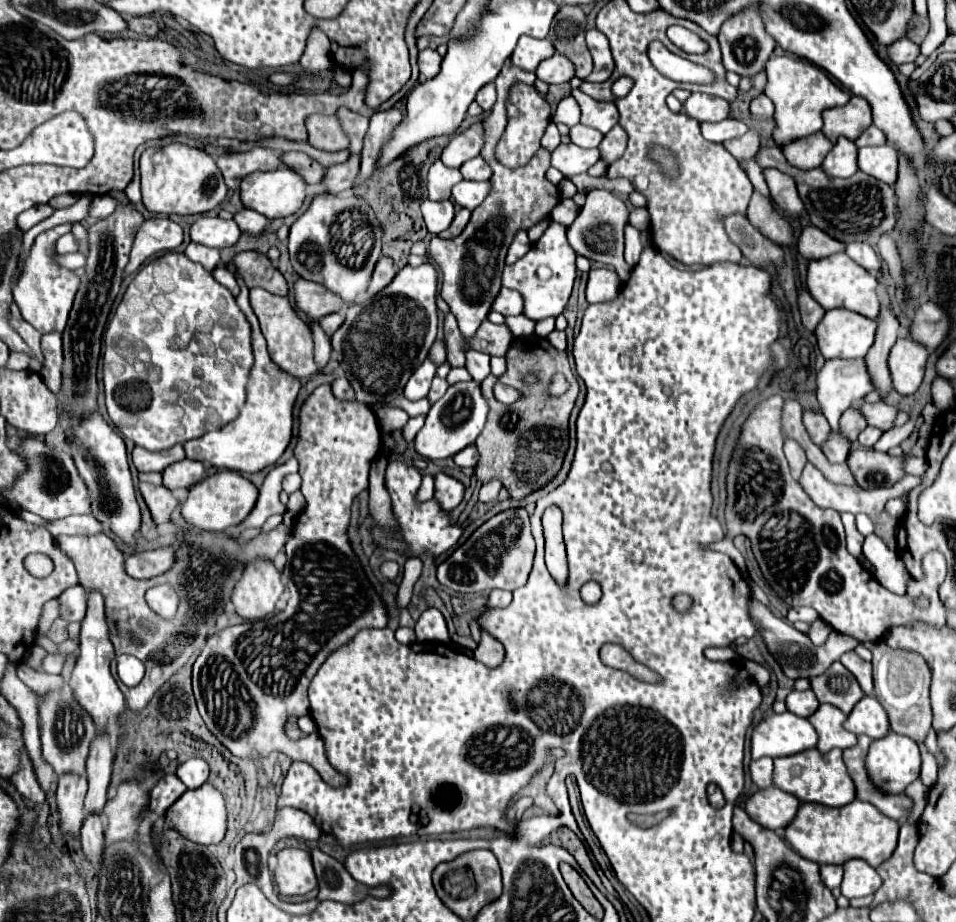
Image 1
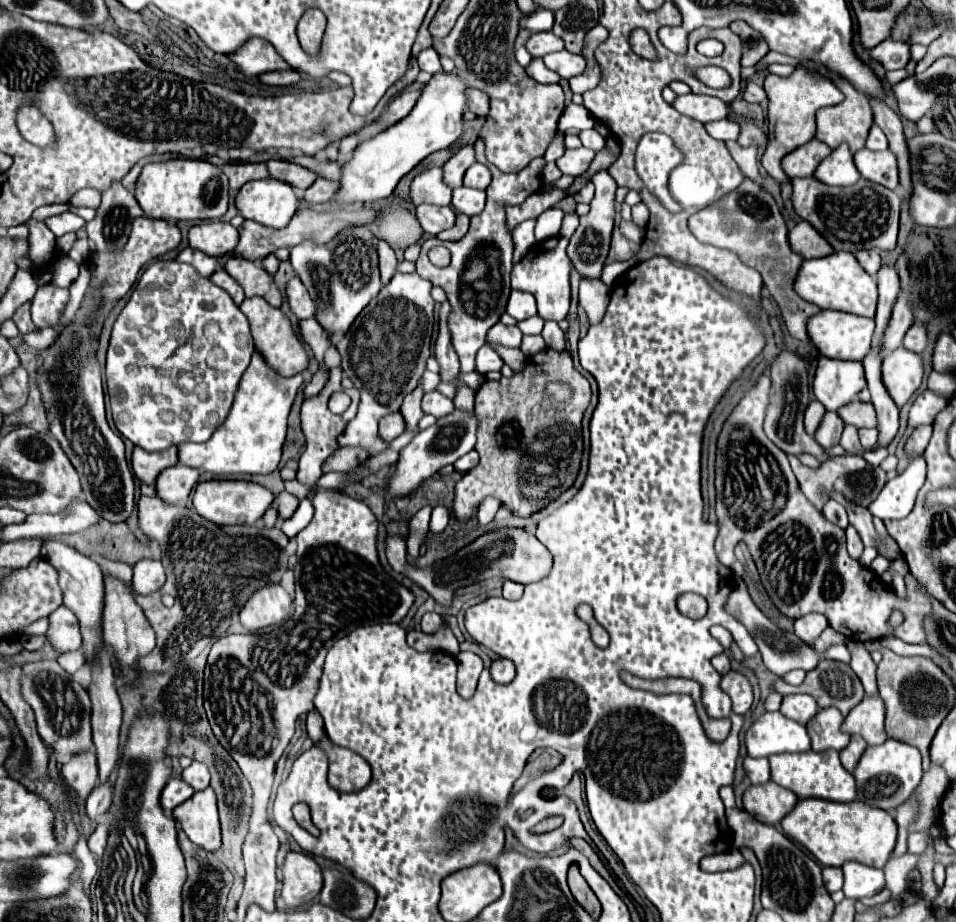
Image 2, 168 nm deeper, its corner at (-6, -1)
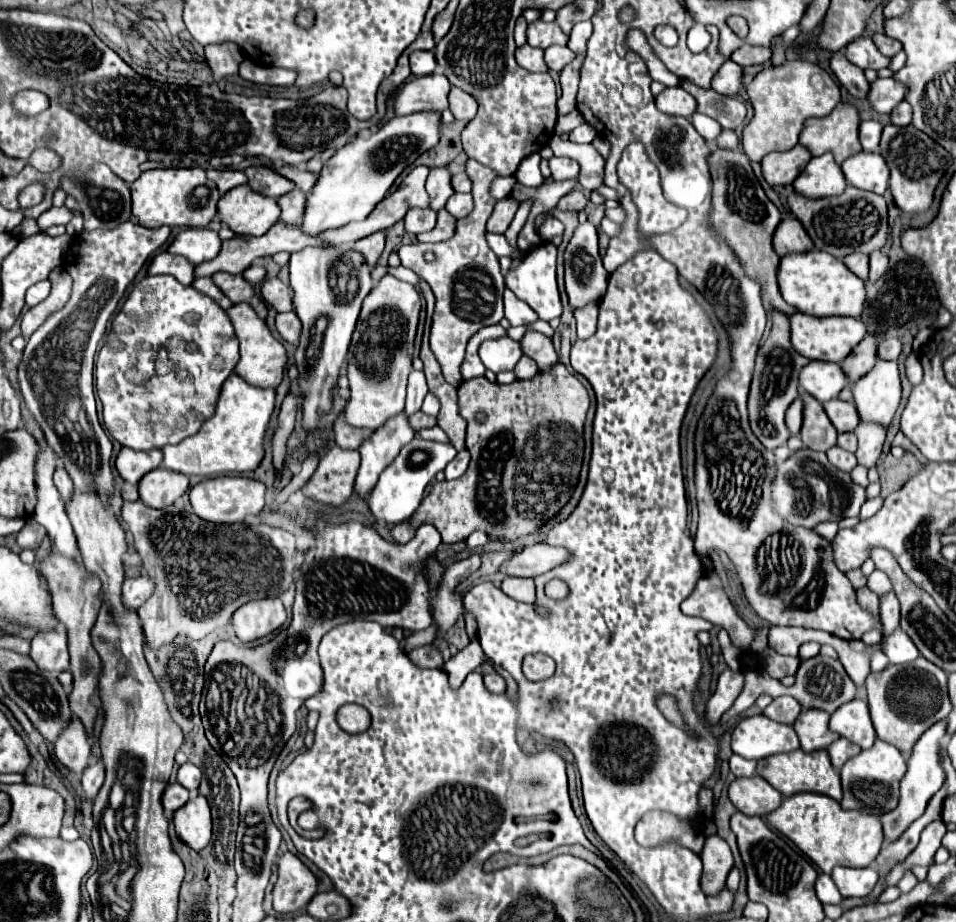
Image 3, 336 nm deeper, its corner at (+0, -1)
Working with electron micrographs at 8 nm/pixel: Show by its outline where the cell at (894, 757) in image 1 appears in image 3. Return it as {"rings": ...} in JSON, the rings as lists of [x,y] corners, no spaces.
{"rings":[[[881,739],[875,741],[871,749],[861,751],[841,769],[841,785],[843,785],[843,809],[857,809],[871,815],[883,815],[893,811],[899,803],[899,783],[907,771],[907,761],[901,751]]]}

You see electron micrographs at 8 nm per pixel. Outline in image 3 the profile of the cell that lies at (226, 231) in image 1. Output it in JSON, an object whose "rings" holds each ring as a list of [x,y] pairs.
{"rings":[[[187,227],[175,237],[175,241],[171,243],[171,247],[167,251],[175,253],[175,255],[183,255],[191,263],[199,265],[199,263],[211,261],[219,255],[221,239],[219,239],[217,231],[211,231],[205,227]]]}

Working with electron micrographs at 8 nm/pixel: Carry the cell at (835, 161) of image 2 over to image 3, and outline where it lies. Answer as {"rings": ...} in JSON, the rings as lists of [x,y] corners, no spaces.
{"rings":[[[825,153],[807,163],[805,171],[801,171],[801,175],[793,181],[793,187],[805,197],[821,199],[829,195],[841,195],[847,187],[847,181],[833,155]]]}

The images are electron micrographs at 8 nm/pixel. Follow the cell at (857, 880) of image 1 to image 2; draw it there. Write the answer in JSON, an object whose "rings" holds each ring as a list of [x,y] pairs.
{"rings":[[[855,861],[845,863],[841,869],[845,873],[843,893],[849,899],[873,897],[875,893],[879,893],[885,887],[885,877],[883,877],[881,869],[867,867],[867,865],[855,863]]]}

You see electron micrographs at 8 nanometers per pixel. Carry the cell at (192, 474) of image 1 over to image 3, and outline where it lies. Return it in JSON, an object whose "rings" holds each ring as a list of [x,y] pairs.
{"rings":[[[157,467],[139,481],[139,499],[155,509],[173,505],[189,487],[189,477]]]}

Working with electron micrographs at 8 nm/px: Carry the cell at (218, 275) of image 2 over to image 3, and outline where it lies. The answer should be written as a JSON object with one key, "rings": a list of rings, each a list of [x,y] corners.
{"rings":[[[201,277],[201,279],[195,279],[193,283],[191,283],[195,289],[199,289],[201,293],[205,293],[205,295],[209,295],[211,299],[215,299],[225,311],[229,309],[229,307],[233,307],[233,301],[229,299],[229,297],[225,297],[225,293],[213,283],[213,279],[211,277]]]}

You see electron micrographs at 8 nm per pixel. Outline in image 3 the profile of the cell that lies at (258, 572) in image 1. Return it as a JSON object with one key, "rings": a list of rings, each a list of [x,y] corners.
{"rings":[[[279,597],[255,599],[253,603],[245,603],[245,607],[239,607],[233,613],[233,627],[237,637],[243,643],[249,643],[279,629],[285,619],[287,613]]]}

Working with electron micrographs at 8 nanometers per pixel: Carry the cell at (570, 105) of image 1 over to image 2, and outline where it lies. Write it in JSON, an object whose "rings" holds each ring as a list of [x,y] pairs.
{"rings":[[[569,103],[559,119],[559,131],[567,131],[569,127],[575,127],[579,131],[591,129],[591,127],[595,127],[595,119],[591,119],[591,113],[583,105]]]}

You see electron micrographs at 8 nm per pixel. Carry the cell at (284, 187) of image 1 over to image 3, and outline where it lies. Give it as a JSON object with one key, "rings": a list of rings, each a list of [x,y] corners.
{"rings":[[[249,185],[225,193],[219,203],[219,219],[239,235],[265,235],[281,215],[277,199],[257,195]]]}

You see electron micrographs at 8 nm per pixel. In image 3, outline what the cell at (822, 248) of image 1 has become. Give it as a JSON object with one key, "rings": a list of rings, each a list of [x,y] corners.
{"rings":[[[783,219],[773,235],[773,247],[779,257],[787,253],[807,253],[813,249],[813,241],[797,219]]]}

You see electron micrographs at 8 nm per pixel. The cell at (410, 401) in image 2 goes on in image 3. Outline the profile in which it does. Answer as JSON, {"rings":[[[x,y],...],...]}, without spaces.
{"rings":[[[401,411],[361,445],[361,467],[355,479],[355,491],[361,497],[365,497],[375,487],[381,471],[413,437],[415,431],[413,427],[409,427],[409,417],[405,415],[405,411]]]}

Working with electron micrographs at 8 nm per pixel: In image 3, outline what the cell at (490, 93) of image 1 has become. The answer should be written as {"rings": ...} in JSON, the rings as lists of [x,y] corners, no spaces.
{"rings":[[[451,87],[449,91],[449,109],[453,111],[455,119],[465,119],[465,121],[471,121],[477,113],[477,101],[461,91],[459,87]]]}

